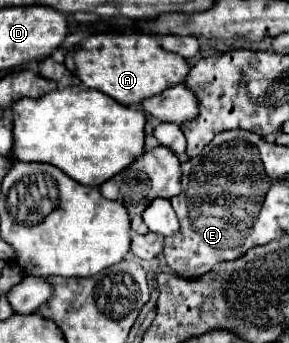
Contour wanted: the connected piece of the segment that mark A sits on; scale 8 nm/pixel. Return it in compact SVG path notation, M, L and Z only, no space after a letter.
M138 30L91 35L65 55L65 65L89 89L97 89L121 105L139 105L143 99L157 95L171 85L183 83L191 71L183 57L167 53L155 37Z

